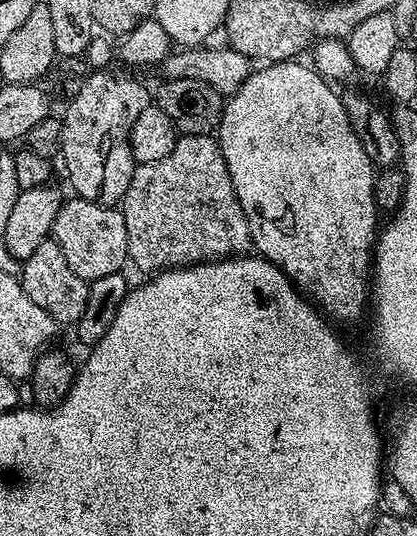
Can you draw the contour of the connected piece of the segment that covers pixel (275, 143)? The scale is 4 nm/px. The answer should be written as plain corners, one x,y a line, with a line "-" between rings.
297,59
279,60
267,63
259,70
251,71
250,76
222,106
222,120
216,129
216,139
224,154
224,162
228,166
228,174
232,178
232,186
236,190
236,198
240,198
240,210
244,210
244,218
248,218
248,230
252,248
262,259
272,262
280,271
285,272
294,287
305,294
331,321
358,320
362,311
368,308
368,293
372,288
372,257
374,242
380,231
380,209
374,201
374,182
376,165
364,150
360,138
356,138
356,130
348,118
342,105
341,95
333,92
331,81
327,80
309,63
298,64

